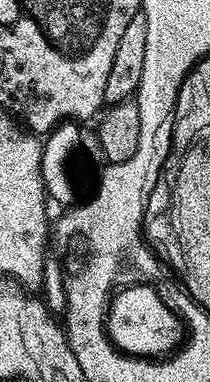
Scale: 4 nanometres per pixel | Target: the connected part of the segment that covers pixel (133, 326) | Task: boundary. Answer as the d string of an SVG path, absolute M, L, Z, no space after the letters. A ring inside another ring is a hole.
M132 284L129 288L122 288L111 297L108 305L106 327L112 343L121 352L137 358L160 358L175 353L186 336L181 317L177 313L175 316L171 306L148 284Z

